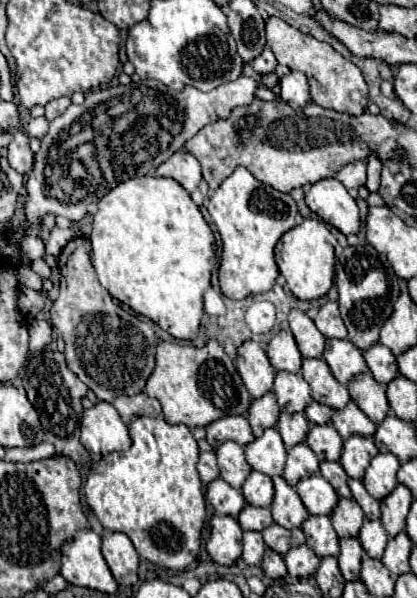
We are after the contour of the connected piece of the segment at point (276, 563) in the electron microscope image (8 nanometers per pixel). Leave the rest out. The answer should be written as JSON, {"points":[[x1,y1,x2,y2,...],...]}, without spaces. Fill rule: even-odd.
{"points":[[267,548,267,552,265,552,265,558,261,562,261,568,263,568,265,576,271,578,271,580,279,580,279,578,283,578,287,574,287,568,285,568,283,558,277,552,273,552,271,548]]}

